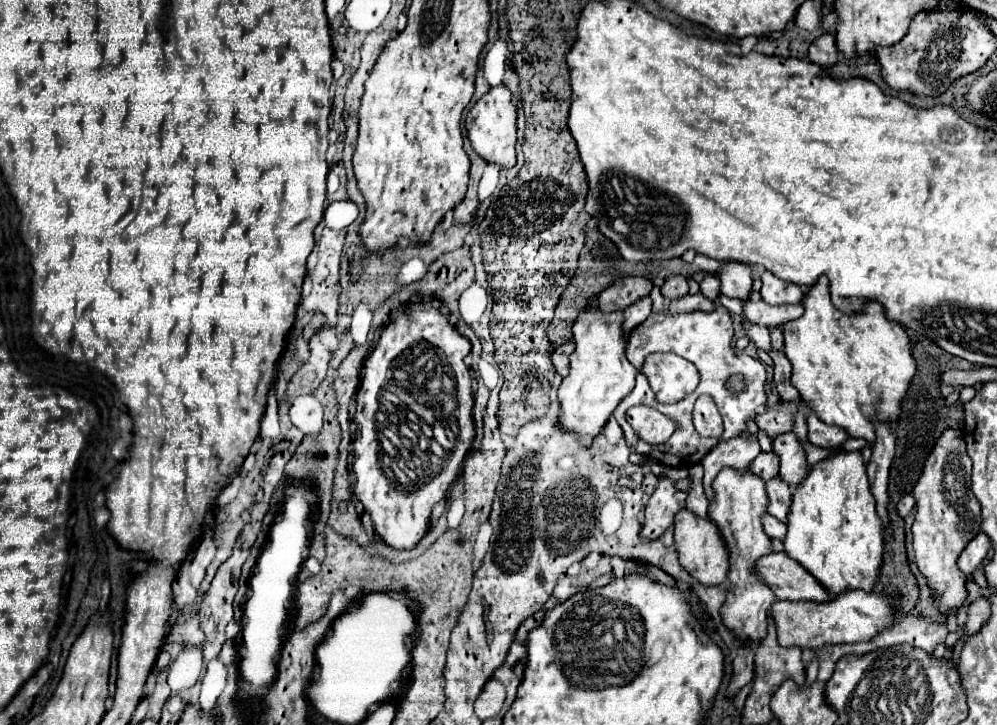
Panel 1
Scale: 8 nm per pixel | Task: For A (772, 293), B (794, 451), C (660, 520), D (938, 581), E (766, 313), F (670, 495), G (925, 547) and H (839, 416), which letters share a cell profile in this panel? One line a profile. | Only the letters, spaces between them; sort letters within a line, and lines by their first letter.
A
B
C F
D G
E
H

